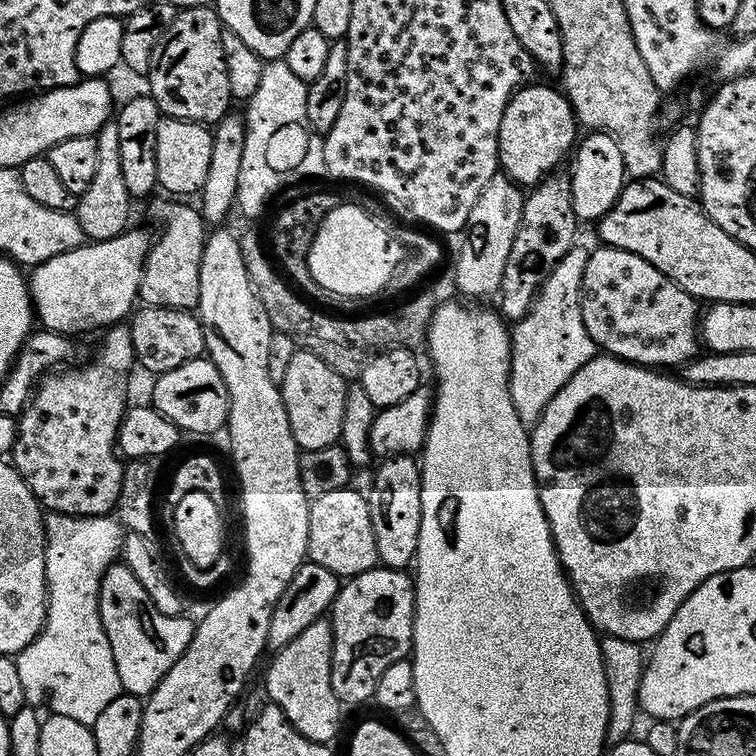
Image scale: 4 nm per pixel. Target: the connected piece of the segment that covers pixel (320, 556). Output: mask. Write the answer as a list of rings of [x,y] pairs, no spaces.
[[[349,486],[322,494],[308,506],[308,554],[307,559],[318,566],[326,566],[341,578],[357,576],[377,567],[374,526],[370,526],[368,497],[363,491],[355,492]]]

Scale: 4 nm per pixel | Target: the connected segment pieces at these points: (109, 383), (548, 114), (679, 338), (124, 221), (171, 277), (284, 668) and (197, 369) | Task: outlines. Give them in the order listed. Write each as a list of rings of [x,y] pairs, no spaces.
[[[124,322],[111,325],[101,336],[104,337],[100,340],[100,349],[93,354],[89,364],[81,368],[52,370],[41,376],[18,417],[10,463],[41,505],[57,516],[107,516],[118,502],[118,490],[122,490],[124,464],[118,455],[118,441],[120,423],[130,404],[128,371],[136,364],[134,338],[130,338],[128,324]]]
[[[536,82],[518,89],[506,102],[506,110],[502,114],[502,126],[498,126],[498,150],[500,151],[499,167],[509,178],[521,186],[535,186],[553,170],[561,167],[560,159],[567,157],[577,143],[576,128],[578,121],[572,111],[572,103],[559,87],[539,88]]]
[[[596,246],[596,249],[593,247],[589,251],[586,270],[582,274],[580,301],[586,334],[590,334],[597,349],[603,350],[609,356],[645,366],[683,366],[697,355],[698,321],[702,315],[702,308],[696,297],[682,290],[682,286],[678,286],[670,278],[666,278],[666,274],[662,274],[658,266],[650,266],[646,258],[630,254],[630,250]]]
[[[107,122],[95,134],[95,138],[98,142],[98,166],[94,169],[90,186],[77,199],[74,209],[78,224],[89,241],[109,240],[125,232],[134,204],[134,198],[126,190],[126,182],[122,178],[118,126],[115,122]]]
[[[172,202],[176,204],[156,204],[152,212],[158,219],[164,220],[164,229],[153,239],[144,263],[144,273],[140,283],[139,299],[149,308],[187,308],[195,309],[200,291],[198,290],[198,274],[202,262],[202,250],[206,239],[206,221],[200,215],[199,207],[188,205],[188,202]]]
[[[327,619],[315,620],[298,638],[291,640],[286,646],[282,646],[275,653],[276,656],[268,664],[268,673],[264,676],[264,688],[268,691],[267,699],[271,703],[277,704],[286,714],[290,726],[298,730],[306,738],[310,738],[319,744],[331,745],[332,739],[340,732],[340,711],[342,705],[338,697],[334,694],[332,685],[332,625]]]
[[[207,358],[191,360],[174,370],[166,370],[155,377],[152,384],[151,407],[162,413],[169,422],[175,424],[181,433],[197,432],[204,436],[216,432],[228,423],[228,391],[218,366]]]

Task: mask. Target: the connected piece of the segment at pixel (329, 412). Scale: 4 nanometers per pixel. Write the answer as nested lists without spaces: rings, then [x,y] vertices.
[[[297,350],[290,362],[285,364],[284,375],[279,377],[278,383],[297,448],[306,452],[322,450],[322,446],[330,446],[339,441],[342,410],[346,402],[345,377],[326,366],[326,362],[318,358],[318,354]]]

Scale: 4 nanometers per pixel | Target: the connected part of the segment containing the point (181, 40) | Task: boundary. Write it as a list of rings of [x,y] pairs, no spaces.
[[[215,7],[181,8],[176,13],[174,22],[162,34],[158,46],[154,46],[154,54],[150,58],[150,70],[146,73],[147,91],[156,100],[164,116],[173,116],[179,120],[193,120],[195,124],[214,126],[233,107],[230,94],[230,78],[226,78],[226,58],[222,50],[222,34],[225,29]]]

